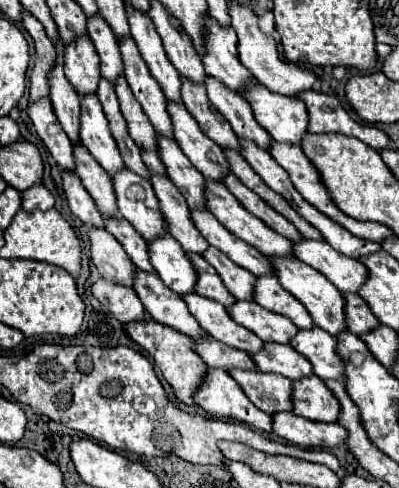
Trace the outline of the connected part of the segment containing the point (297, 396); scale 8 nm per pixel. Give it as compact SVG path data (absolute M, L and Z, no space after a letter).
M306 376L302 380L292 380L294 414L316 422L336 422L338 420L338 400L326 388L318 376Z

